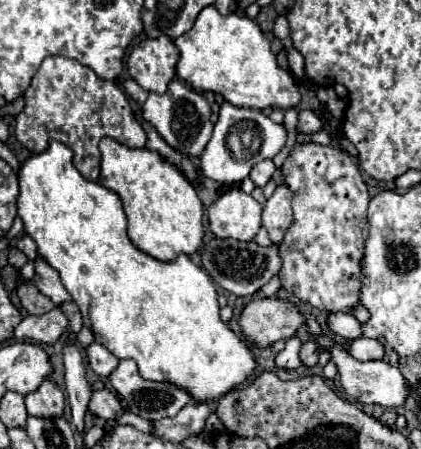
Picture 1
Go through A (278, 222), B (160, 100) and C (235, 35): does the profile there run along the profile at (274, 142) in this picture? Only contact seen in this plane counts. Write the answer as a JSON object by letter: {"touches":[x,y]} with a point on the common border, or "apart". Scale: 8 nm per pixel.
{"A":"apart","B":{"touches":[209,139]},"C":{"touches":[242,106]}}

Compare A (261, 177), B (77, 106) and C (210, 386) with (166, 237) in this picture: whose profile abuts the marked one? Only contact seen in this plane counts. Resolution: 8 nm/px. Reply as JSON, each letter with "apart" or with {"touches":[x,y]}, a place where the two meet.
{"A":"apart","B":{"touches":[119,142]},"C":{"touches":[127,227]}}

